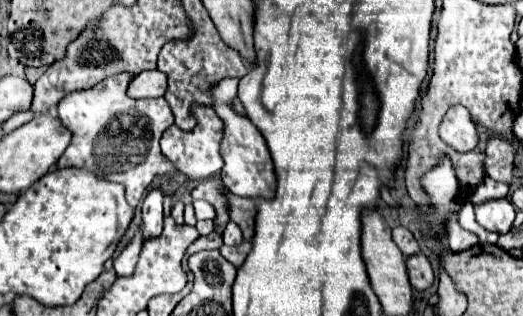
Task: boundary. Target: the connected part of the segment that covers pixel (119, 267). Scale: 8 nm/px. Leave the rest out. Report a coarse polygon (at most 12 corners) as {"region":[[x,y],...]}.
{"region":[[141,231],[115,259],[115,273],[131,277],[143,245]]}

